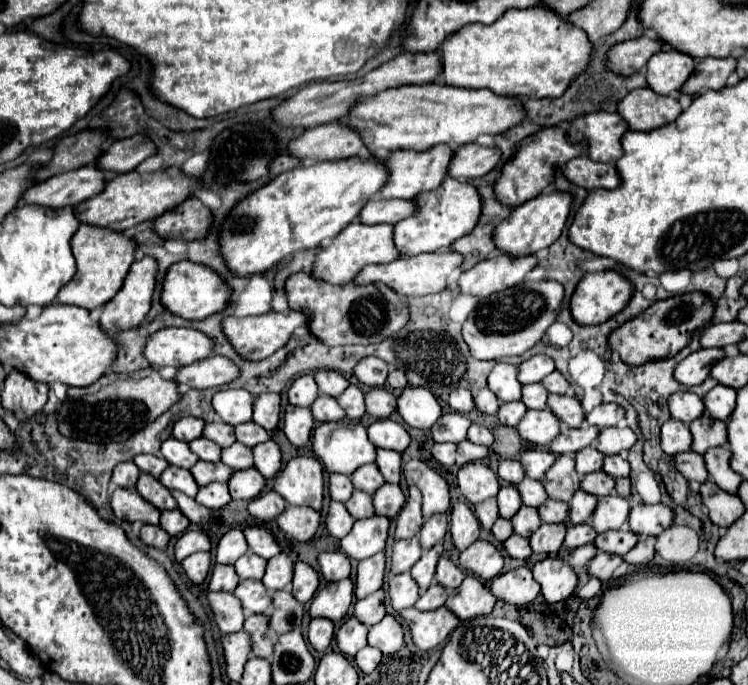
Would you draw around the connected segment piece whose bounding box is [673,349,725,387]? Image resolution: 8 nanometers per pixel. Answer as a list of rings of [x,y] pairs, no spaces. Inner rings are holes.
[[[699,349],[685,357],[673,371],[673,377],[681,385],[699,385],[709,377],[711,367],[723,359],[723,349]]]

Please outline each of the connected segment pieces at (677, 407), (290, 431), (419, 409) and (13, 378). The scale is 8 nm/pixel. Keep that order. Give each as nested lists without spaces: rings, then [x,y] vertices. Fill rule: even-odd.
[[[689,391],[673,393],[669,397],[667,405],[669,405],[671,417],[677,419],[677,421],[683,421],[683,423],[691,423],[691,421],[695,421],[697,417],[703,415],[703,401],[701,401],[701,397],[697,397],[695,393],[689,393]]]
[[[287,405],[283,413],[283,433],[291,445],[303,447],[311,439],[315,421],[311,419],[311,411],[307,407],[291,407]]]
[[[405,387],[397,399],[397,411],[405,425],[415,429],[431,429],[441,417],[441,407],[431,391],[423,387]]]
[[[11,371],[1,389],[3,409],[13,413],[19,421],[31,419],[47,403],[49,387],[45,383],[35,383],[19,371]]]

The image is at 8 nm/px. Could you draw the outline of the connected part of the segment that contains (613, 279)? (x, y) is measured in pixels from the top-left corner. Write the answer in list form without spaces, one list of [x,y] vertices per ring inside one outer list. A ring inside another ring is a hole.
[[[587,273],[571,297],[571,317],[577,325],[599,325],[617,315],[631,295],[633,287],[621,273]]]

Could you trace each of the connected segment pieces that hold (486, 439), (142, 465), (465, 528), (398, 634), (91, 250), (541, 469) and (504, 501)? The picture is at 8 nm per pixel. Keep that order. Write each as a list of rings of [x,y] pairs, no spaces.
[[[471,425],[471,427],[469,427],[469,433],[467,433],[467,439],[469,439],[471,443],[479,443],[479,445],[489,447],[489,445],[493,443],[493,433],[491,433],[487,427]]]
[[[137,455],[133,459],[133,463],[139,467],[141,473],[149,473],[153,477],[159,477],[163,473],[163,469],[167,469],[167,461],[163,457],[155,457],[155,455]]]
[[[455,503],[451,509],[451,539],[453,545],[463,551],[479,539],[479,521],[465,503]]]
[[[387,615],[377,625],[369,627],[369,645],[377,647],[383,655],[391,655],[403,645],[403,627],[401,623]]]
[[[79,225],[71,239],[71,251],[73,257],[77,259],[77,273],[75,277],[59,291],[57,299],[63,305],[77,305],[83,309],[97,309],[109,299],[115,297],[115,293],[121,289],[123,279],[133,263],[133,253],[137,245],[133,239],[125,237],[123,233],[111,231],[111,229],[101,229],[101,227],[91,227],[91,225]]]
[[[529,449],[519,459],[525,475],[531,479],[537,479],[537,481],[543,479],[543,475],[553,465],[553,461],[555,461],[555,455],[551,455],[549,451],[539,451],[539,449]]]
[[[505,485],[497,493],[497,507],[499,507],[499,517],[511,519],[519,511],[519,491],[515,491],[515,485]]]

